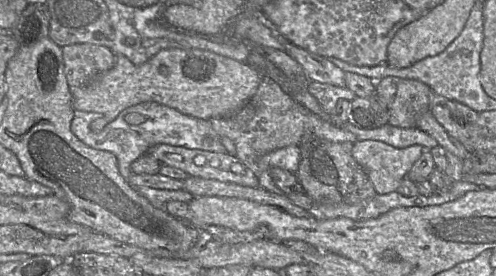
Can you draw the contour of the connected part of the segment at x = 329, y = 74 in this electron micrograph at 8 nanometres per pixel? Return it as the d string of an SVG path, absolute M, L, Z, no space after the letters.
M291 42L284 51L302 66L308 81L346 87L345 72L328 58L293 45Z

